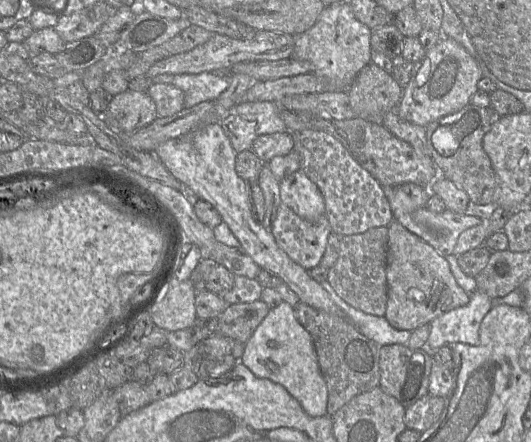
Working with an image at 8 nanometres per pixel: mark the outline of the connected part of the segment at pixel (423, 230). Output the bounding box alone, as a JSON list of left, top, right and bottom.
[382,186,481,257]

